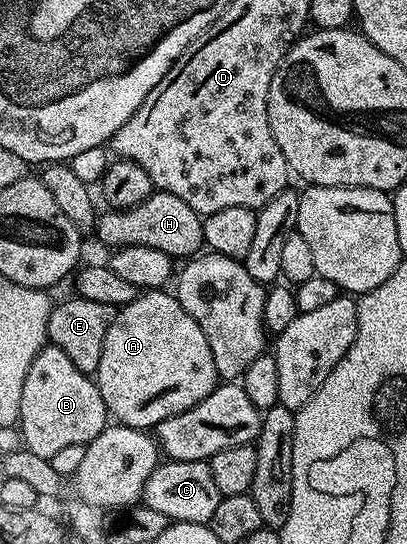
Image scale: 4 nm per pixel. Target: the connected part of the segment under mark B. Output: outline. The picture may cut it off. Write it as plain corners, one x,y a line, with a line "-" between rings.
49,344
42,347
41,352
32,360
32,368
28,368
28,376
24,380
24,396
20,396
20,427
25,449
36,452
41,458
51,458
60,452
60,448
68,448
68,444
85,446
108,425
108,411
98,391
97,381
91,375
80,372
72,360
60,348

